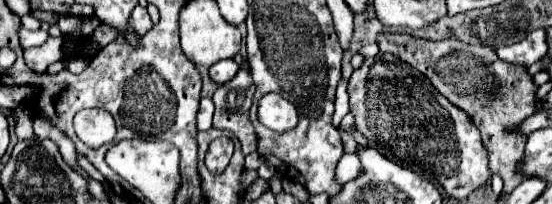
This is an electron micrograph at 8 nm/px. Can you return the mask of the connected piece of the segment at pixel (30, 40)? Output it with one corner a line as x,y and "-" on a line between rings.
22,25
18,27
18,37
20,37
20,45
24,49
28,47
36,47
36,45
42,45
46,39
48,39
48,33
46,31
28,31
24,29

